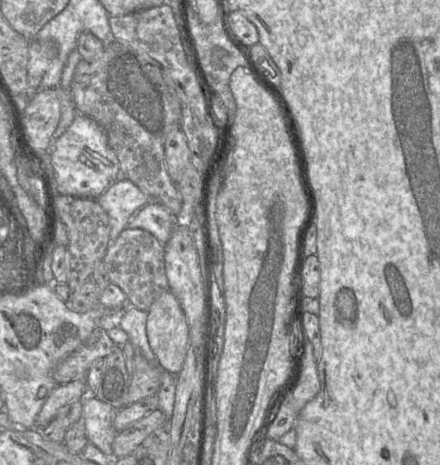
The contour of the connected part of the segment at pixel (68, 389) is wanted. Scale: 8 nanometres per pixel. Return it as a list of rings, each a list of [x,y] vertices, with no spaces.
[[[85,376],[65,384],[58,384],[42,405],[35,426],[46,425],[61,407],[69,402],[80,400],[87,388]]]

